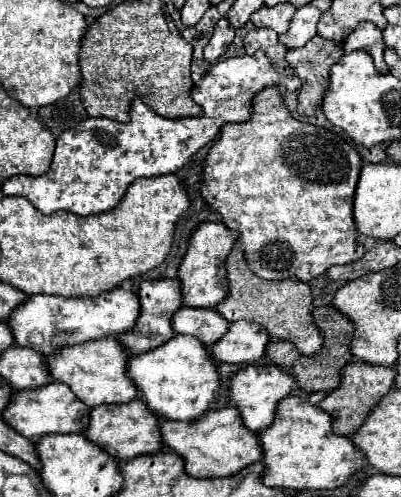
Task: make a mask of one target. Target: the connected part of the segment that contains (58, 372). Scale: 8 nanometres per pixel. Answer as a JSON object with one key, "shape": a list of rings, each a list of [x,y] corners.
{"shape":[[[101,338],[83,346],[63,348],[59,354],[53,354],[47,364],[55,380],[67,384],[77,398],[81,398],[89,408],[95,408],[101,404],[125,404],[139,396],[137,386],[127,376],[129,358],[131,354],[121,346],[117,338]]]}

